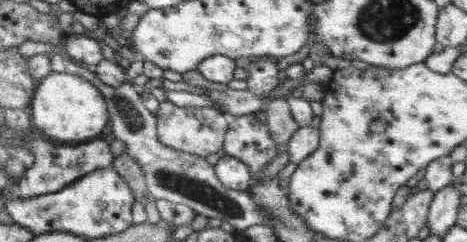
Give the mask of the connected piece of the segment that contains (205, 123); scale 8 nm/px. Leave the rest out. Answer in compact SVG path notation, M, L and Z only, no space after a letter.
M165 100L159 104L156 111L158 141L176 150L206 158L222 149L226 131L229 126L229 116L214 107L180 107Z

